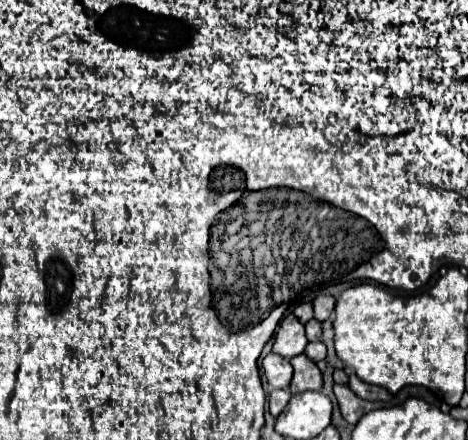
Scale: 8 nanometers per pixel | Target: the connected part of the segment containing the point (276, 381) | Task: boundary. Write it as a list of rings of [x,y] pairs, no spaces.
[[[269,353],[263,359],[263,369],[265,369],[267,381],[275,389],[289,389],[291,375],[293,375],[293,367],[291,367],[289,359],[285,359],[285,357],[277,355],[277,353]]]

